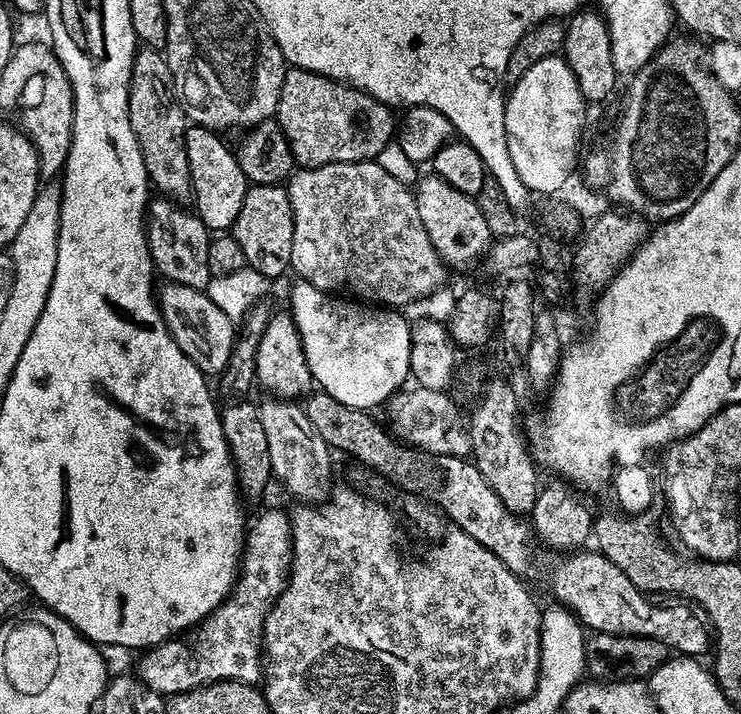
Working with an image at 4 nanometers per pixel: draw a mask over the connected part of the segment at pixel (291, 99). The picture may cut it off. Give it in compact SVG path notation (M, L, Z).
M289 67L280 87L274 120L292 148L295 163L303 168L327 163L356 163L377 159L381 148L394 140L393 109L366 92L336 82L326 82L317 72Z

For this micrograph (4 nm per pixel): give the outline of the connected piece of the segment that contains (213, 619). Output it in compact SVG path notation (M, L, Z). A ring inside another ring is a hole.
M270 508L253 525L251 523L245 533L237 582L228 599L179 638L169 638L147 649L141 655L144 657L140 660L138 679L165 698L216 680L256 684L262 676L264 620L274 599L284 591L291 563L291 517L287 511Z

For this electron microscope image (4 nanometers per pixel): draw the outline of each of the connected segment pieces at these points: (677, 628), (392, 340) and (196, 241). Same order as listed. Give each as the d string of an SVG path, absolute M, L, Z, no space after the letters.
M582 548L565 555L564 561L556 568L552 592L559 603L577 616L581 625L593 633L605 632L615 636L646 636L658 638L658 642L665 644L673 653L684 658L704 658L710 652L710 621L708 611L701 604L695 602L672 602L676 604L655 604L645 593L639 592L626 578L614 562L610 562L599 550Z
M297 283L292 288L290 311L308 353L313 381L347 408L372 410L375 404L388 402L410 376L409 317L399 316L391 307L341 298L312 284Z
M168 198L151 201L150 215L146 220L146 235L155 271L165 281L196 289L207 289L214 277L210 272L207 254L210 230L201 222L199 215L186 212L179 203Z

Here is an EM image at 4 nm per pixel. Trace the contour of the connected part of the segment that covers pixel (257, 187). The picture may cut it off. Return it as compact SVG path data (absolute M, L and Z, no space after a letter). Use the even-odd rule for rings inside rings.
M253 184L242 195L242 210L232 223L230 235L237 240L251 271L269 278L291 269L291 243L294 241L294 218L287 187L279 184Z

